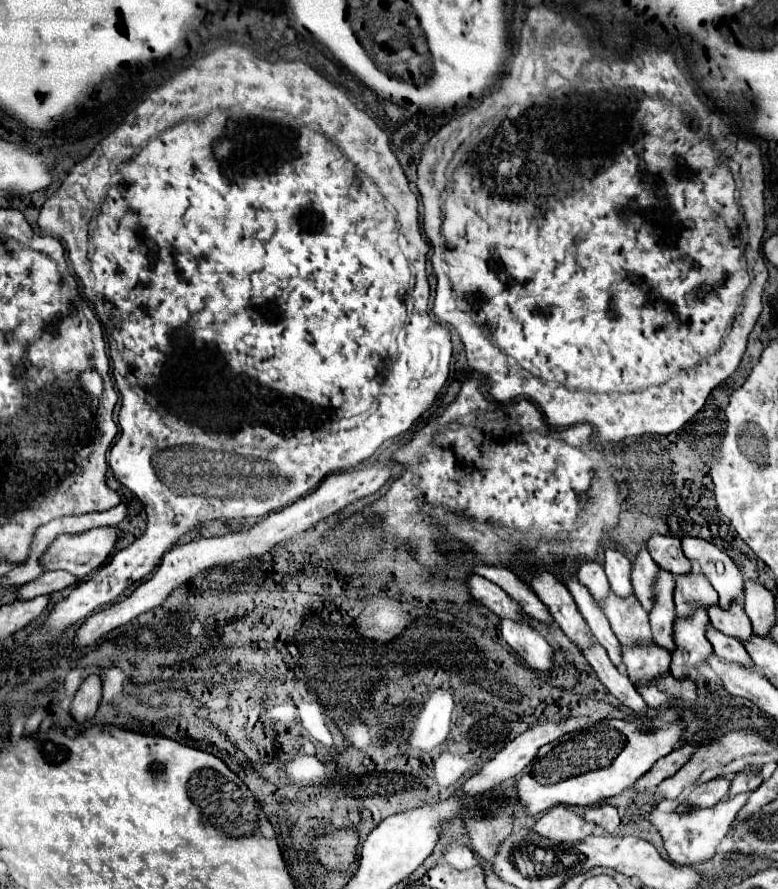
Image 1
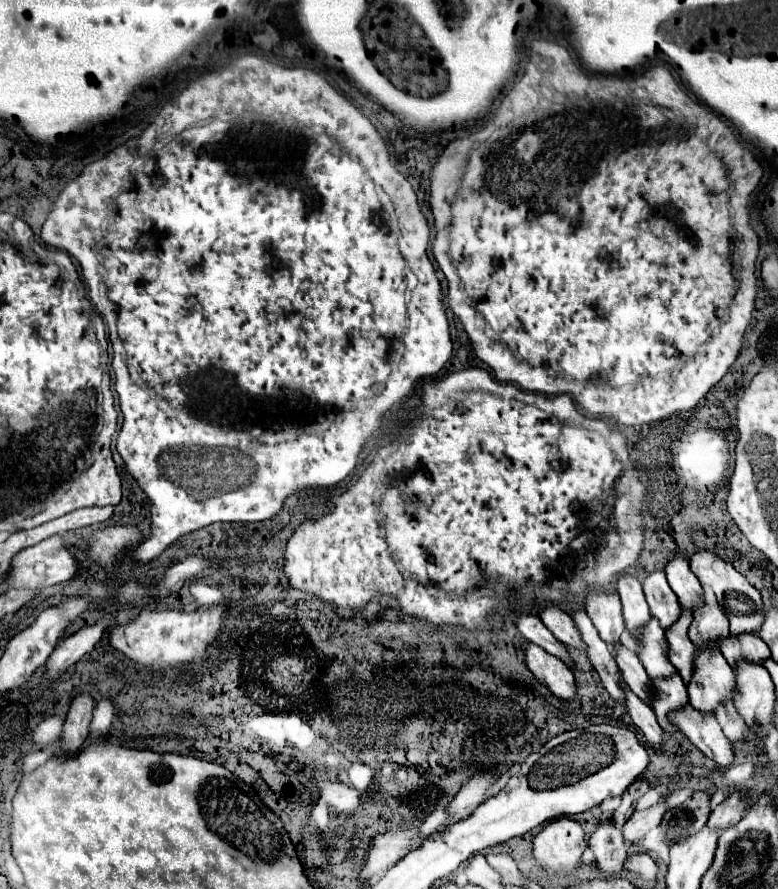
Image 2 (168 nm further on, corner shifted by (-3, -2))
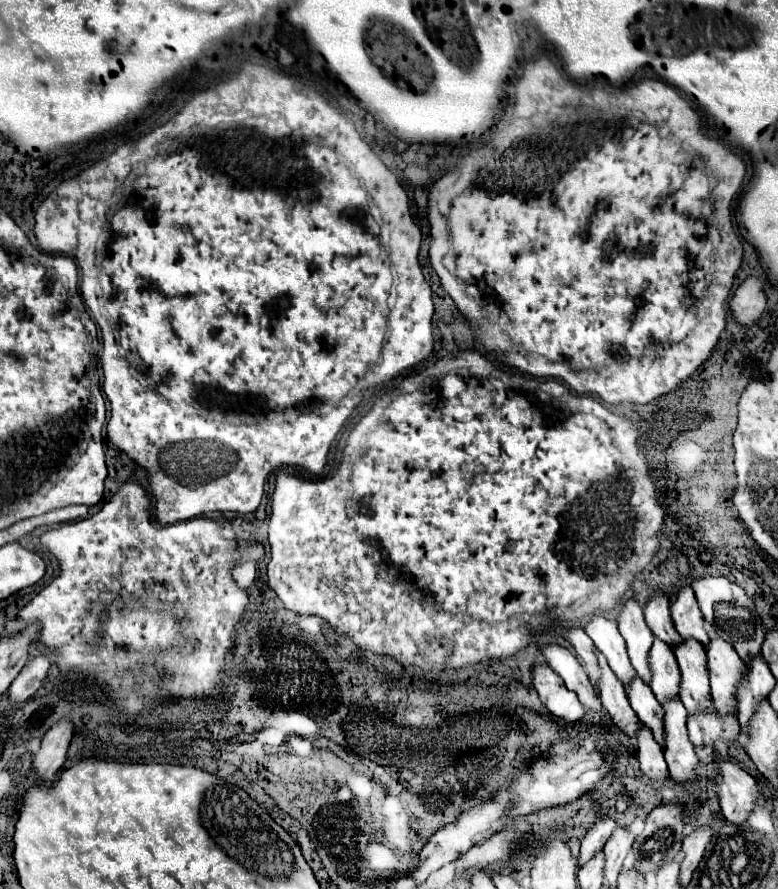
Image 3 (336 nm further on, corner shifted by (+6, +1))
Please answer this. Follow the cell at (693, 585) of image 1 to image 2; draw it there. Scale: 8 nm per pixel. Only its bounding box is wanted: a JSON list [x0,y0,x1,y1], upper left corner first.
[688,603,728,647]

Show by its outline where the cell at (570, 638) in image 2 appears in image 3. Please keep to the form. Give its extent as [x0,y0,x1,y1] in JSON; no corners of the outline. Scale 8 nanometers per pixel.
[565,628,597,666]

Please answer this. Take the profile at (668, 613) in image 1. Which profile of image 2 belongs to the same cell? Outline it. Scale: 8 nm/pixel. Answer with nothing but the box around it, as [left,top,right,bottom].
[666,609,694,683]

